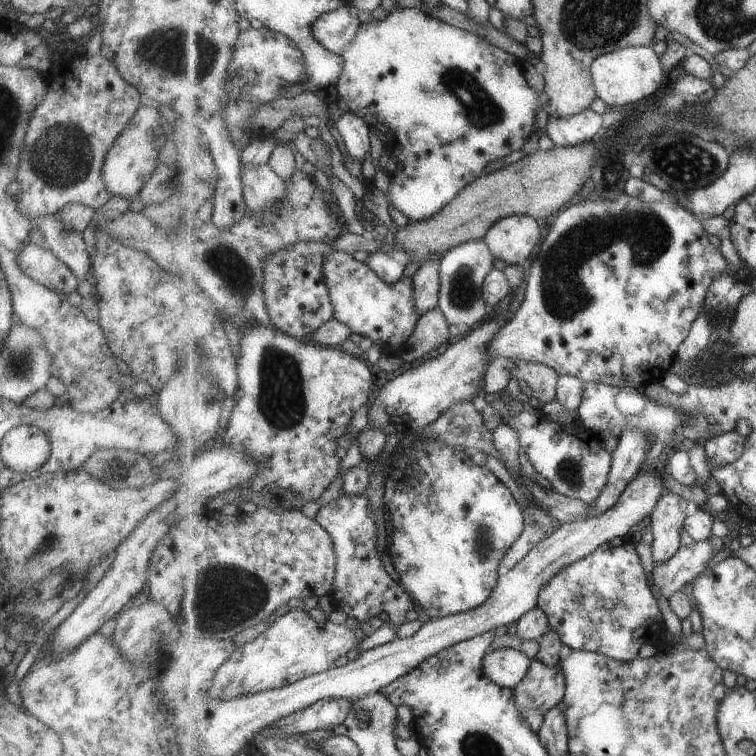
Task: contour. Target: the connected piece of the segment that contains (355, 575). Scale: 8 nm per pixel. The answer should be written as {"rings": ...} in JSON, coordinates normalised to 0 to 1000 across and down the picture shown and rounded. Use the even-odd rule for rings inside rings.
{"rings":[[[480,652],[467,656],[451,653],[427,667],[419,676],[417,688],[439,708],[446,731],[444,766],[437,787],[440,803],[450,804],[459,815],[475,823],[485,823],[493,815],[509,810],[522,831],[530,828],[548,796],[541,783],[532,774],[528,775],[507,750],[507,741],[499,730],[499,696],[488,659]],[[472,720],[483,722],[487,731],[475,733]]]}

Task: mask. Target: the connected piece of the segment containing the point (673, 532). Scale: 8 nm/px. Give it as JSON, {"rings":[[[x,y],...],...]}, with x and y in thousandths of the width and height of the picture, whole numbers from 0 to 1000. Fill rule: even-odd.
{"rings":[[[886,649],[873,656],[872,664],[857,687],[864,706],[862,735],[868,746],[884,742],[901,725],[901,706],[906,689],[917,677],[915,667]]]}

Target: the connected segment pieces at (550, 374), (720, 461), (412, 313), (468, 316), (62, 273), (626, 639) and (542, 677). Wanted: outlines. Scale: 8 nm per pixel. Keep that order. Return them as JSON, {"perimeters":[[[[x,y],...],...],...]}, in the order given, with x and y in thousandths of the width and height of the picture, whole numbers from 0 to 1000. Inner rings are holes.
{"perimeters":[[[[692,475],[679,476],[685,481],[684,500],[696,505],[713,537],[738,529],[741,495],[733,487]]],[[[972,569],[939,579],[931,587],[937,616],[958,618],[975,611],[987,597],[987,579],[988,577],[980,577]]],[[[440,332],[431,337],[427,360],[431,374],[437,381],[437,393],[443,409],[443,421],[463,431],[468,440],[476,444],[487,444],[493,454],[503,455],[504,460],[517,458],[525,466],[528,455],[541,450],[541,446],[549,437],[550,429],[554,426],[557,418],[560,418],[556,415],[556,411],[552,413],[546,399],[546,365],[544,368],[532,368],[528,373],[516,377],[497,361],[497,357],[491,354],[488,348],[484,349],[480,345],[470,344],[467,333],[460,332]]],[[[638,317],[616,320],[587,336],[581,351],[581,406],[593,421],[594,429],[602,429],[616,437],[622,431],[634,429],[639,418],[644,418],[649,407],[640,396],[640,370],[653,356],[655,341],[646,320]]],[[[38,321],[22,340],[26,356],[46,373],[60,381],[89,392],[98,386],[103,377],[103,368],[58,325]]],[[[832,710],[803,716],[774,738],[743,753],[717,778],[712,800],[724,811],[728,827],[743,844],[749,857],[765,861],[787,861],[820,874],[836,874],[845,868],[851,852],[866,852],[874,847],[877,810],[858,776],[856,757],[840,718]]],[[[708,870],[702,878],[694,897],[679,913],[688,943],[712,968],[722,942],[742,930],[749,919],[749,892],[742,876],[726,881]]]]}

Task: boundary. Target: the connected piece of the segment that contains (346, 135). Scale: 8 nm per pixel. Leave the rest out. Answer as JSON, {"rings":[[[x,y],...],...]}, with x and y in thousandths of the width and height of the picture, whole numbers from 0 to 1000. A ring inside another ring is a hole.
{"rings":[[[462,146],[443,163],[455,187],[455,196],[462,205],[479,216],[491,198],[488,163],[472,149]]]}

